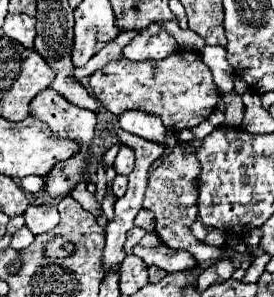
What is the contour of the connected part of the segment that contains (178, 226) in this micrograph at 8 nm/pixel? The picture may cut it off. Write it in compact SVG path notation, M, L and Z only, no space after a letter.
M178 141L172 147L172 153L166 155L162 163L156 167L156 171L150 173L144 197L144 209L150 209L156 215L156 235L166 247L187 250L198 263L220 259L222 256L230 259L232 249L224 251L222 247L198 242L190 231L192 223L198 219L198 175L200 175L200 161L196 159L196 149L190 147L190 155L186 155L186 145Z

